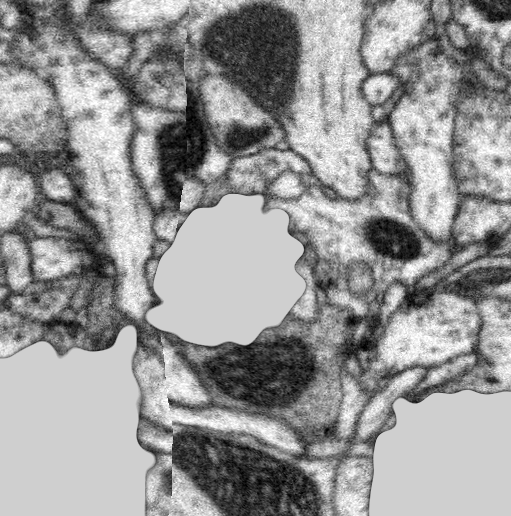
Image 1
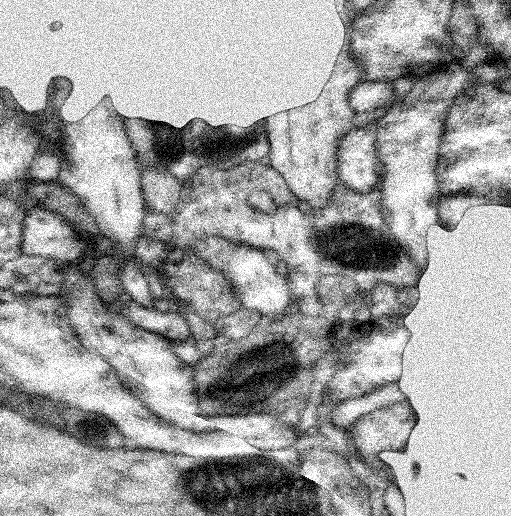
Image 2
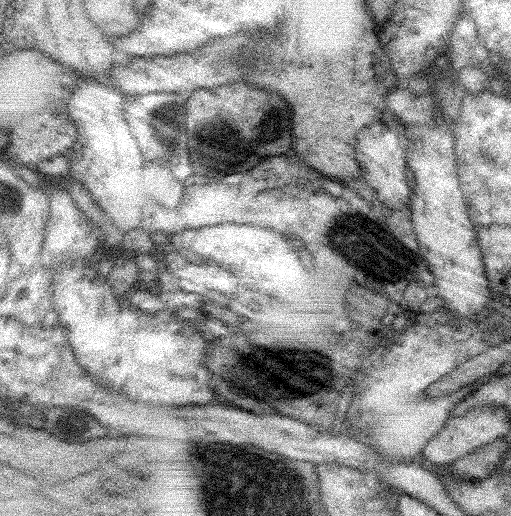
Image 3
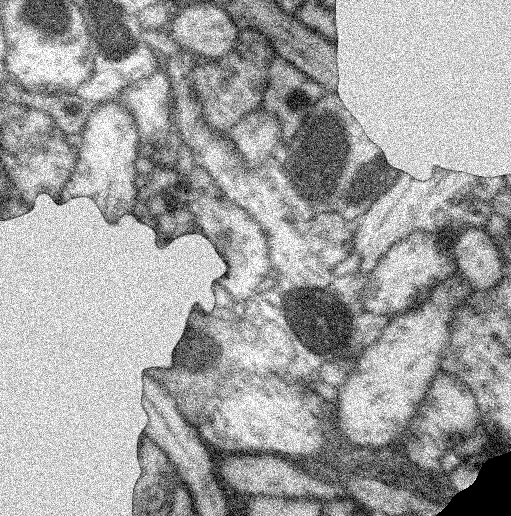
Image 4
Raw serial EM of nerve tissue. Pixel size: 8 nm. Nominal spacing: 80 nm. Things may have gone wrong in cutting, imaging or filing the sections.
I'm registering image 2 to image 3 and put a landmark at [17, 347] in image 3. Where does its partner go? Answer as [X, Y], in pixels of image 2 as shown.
[36, 327]

